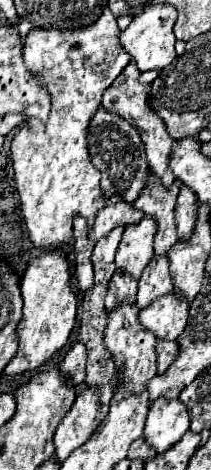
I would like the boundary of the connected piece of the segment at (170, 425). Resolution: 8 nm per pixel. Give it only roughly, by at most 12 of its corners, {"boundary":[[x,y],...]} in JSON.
{"boundary":[[158,397],[146,417],[144,439],[164,453],[188,431],[178,399]]}

